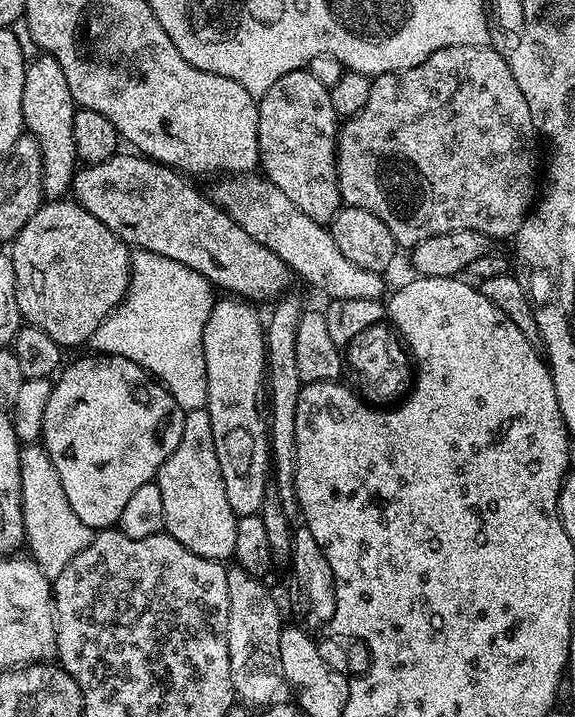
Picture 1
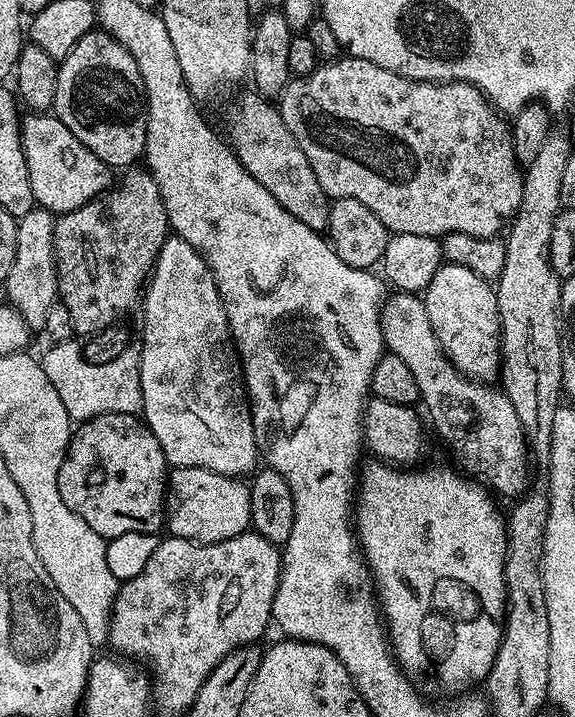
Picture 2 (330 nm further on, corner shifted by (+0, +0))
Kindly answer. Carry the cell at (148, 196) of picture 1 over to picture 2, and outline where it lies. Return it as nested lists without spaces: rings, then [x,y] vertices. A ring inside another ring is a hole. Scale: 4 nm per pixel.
[[[28,114],[20,121],[22,154],[29,170],[30,188],[39,207],[53,214],[78,210],[86,202],[103,196],[114,184],[113,169],[98,154],[86,150],[54,114]]]

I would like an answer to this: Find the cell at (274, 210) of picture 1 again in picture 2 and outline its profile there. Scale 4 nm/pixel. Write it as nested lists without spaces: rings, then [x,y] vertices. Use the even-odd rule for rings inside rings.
[[[410,292],[389,295],[382,309],[382,323],[385,349],[402,358],[403,364],[413,372],[420,391],[419,403],[424,404],[423,411],[426,416],[428,411],[427,419],[430,424],[432,419],[437,434],[460,459],[459,467],[483,481],[497,497],[523,497],[530,487],[528,479],[532,476],[532,468],[528,465],[528,439],[514,406],[510,406],[510,398],[506,398],[499,387],[485,386],[462,375],[448,361],[419,295]]]

